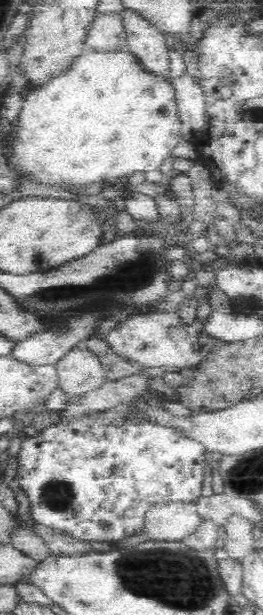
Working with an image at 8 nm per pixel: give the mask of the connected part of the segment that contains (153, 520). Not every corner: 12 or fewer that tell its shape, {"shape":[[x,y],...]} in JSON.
{"shape":[[157,502],[142,531],[186,541],[201,521],[194,502]]}

